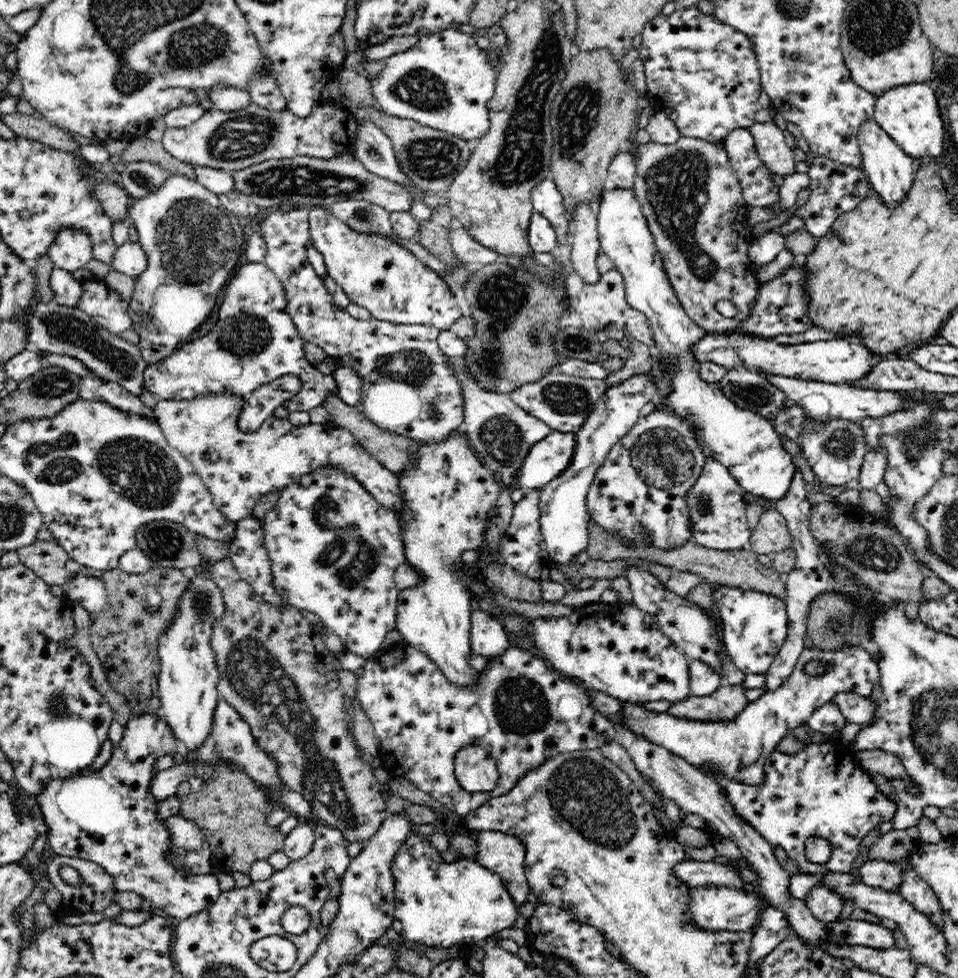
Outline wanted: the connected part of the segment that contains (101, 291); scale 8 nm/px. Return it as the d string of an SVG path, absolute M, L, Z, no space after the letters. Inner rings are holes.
M99 276L82 280L77 306L110 331L110 334L118 335L132 329L128 303Z

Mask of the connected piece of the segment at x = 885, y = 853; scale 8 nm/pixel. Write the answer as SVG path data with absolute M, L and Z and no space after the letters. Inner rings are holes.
M916 826L891 831L879 835L876 842L869 851L869 860L896 861L901 860L904 854L908 853L918 841L918 830Z

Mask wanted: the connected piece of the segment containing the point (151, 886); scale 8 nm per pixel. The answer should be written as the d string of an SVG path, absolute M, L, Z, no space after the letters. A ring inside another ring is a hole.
M142 712L140 718L128 722L126 730L124 730L123 738L118 742L118 746L113 748L113 754L111 759L107 762L105 766L97 770L96 772L85 772L78 774L77 776L70 777L67 779L56 779L46 785L44 792L36 795L36 801L40 805L40 812L43 814L44 822L48 825L49 831L47 836L47 841L50 843L51 851L60 856L69 856L76 858L83 858L87 861L92 861L100 865L102 868L106 869L108 874L112 875L114 879L115 887L118 891L128 891L136 892L138 896L142 897L142 900L146 904L151 904L151 911L159 912L165 916L172 916L178 918L180 921L184 919L191 918L192 915L198 914L200 911L207 909L219 898L220 885L218 885L218 879L216 878L216 869L210 873L192 873L190 868L186 865L184 868L176 868L174 864L171 864L171 857L169 852L169 846L171 845L171 834L169 833L168 827L163 822L162 817L158 815L159 804L156 803L156 798L152 797L151 794L151 782L155 778L156 772L154 771L154 764L160 756L164 754L172 755L181 749L181 745L176 741L176 734L172 733L172 728L168 725L168 722L164 721L164 716L160 712Z

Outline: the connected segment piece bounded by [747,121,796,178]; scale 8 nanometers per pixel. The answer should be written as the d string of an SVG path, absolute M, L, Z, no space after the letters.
M755 121L747 129L752 133L756 151L770 172L784 178L796 173L793 149L786 144L784 132L776 123Z

